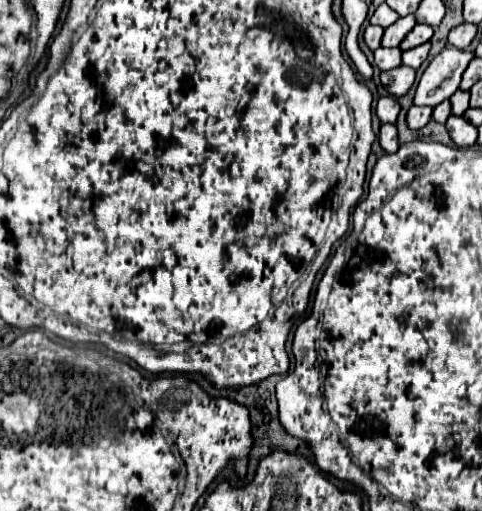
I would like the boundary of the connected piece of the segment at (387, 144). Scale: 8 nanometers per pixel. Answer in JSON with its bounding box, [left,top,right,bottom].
[378,123,398,153]

